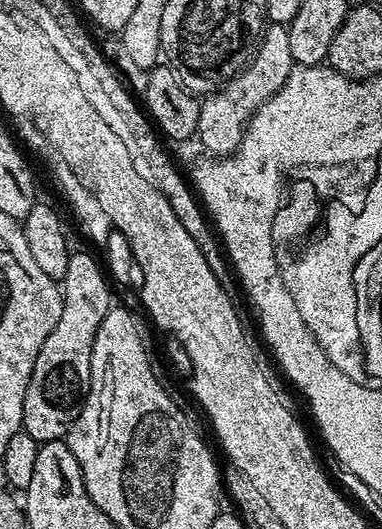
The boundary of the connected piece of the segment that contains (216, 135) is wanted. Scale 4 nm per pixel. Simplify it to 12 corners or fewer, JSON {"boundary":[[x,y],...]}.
{"boundary":[[267,24],[250,64],[200,104],[196,141],[238,149],[295,69],[289,28]]}

